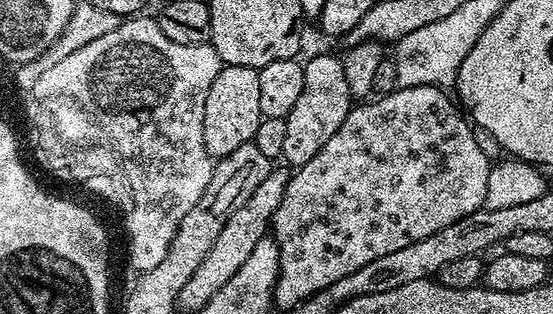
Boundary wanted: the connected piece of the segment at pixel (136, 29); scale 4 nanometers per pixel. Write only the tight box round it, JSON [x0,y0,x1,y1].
[24,18,222,273]

